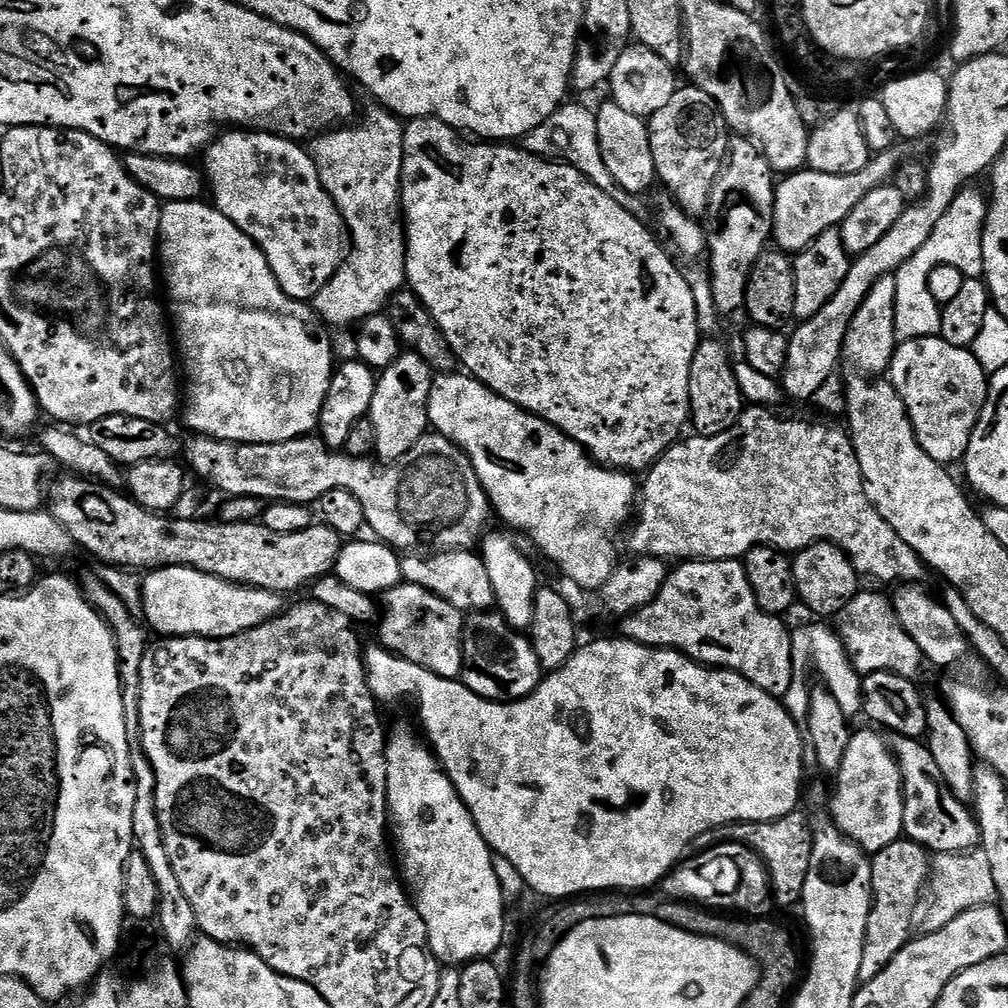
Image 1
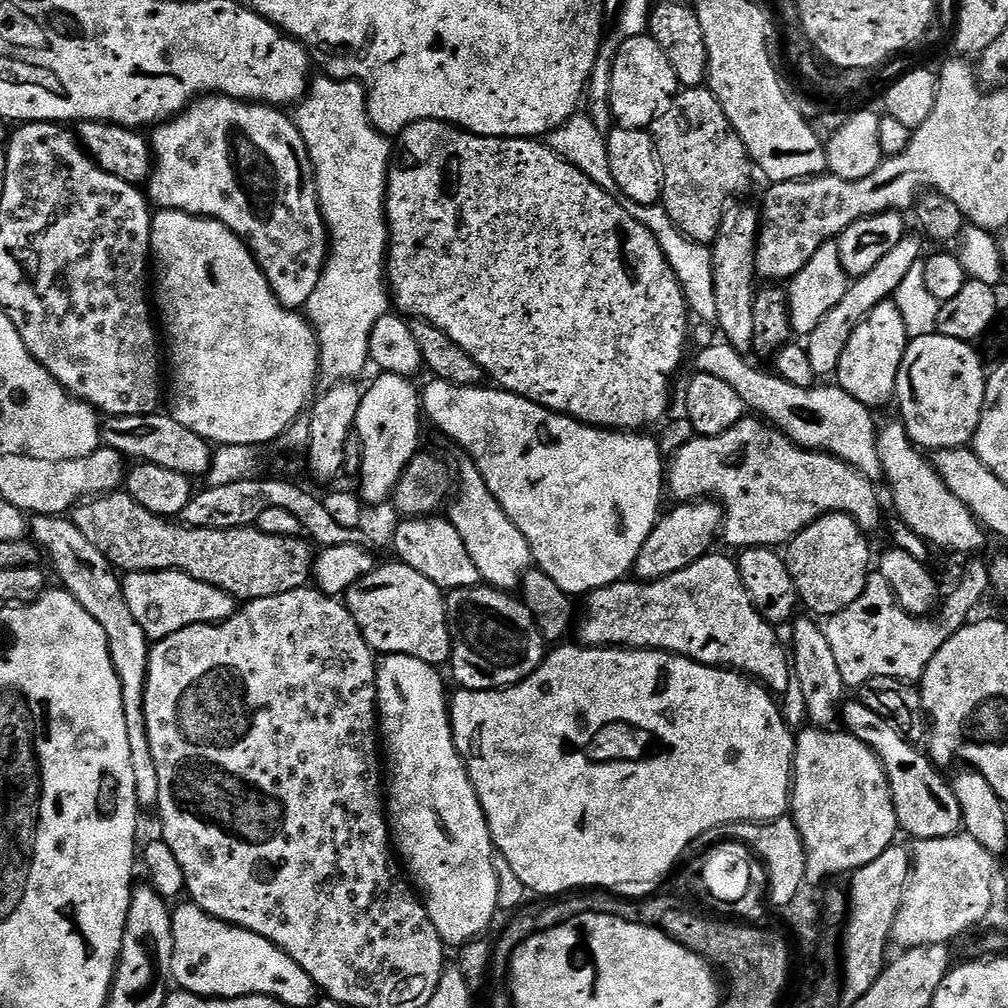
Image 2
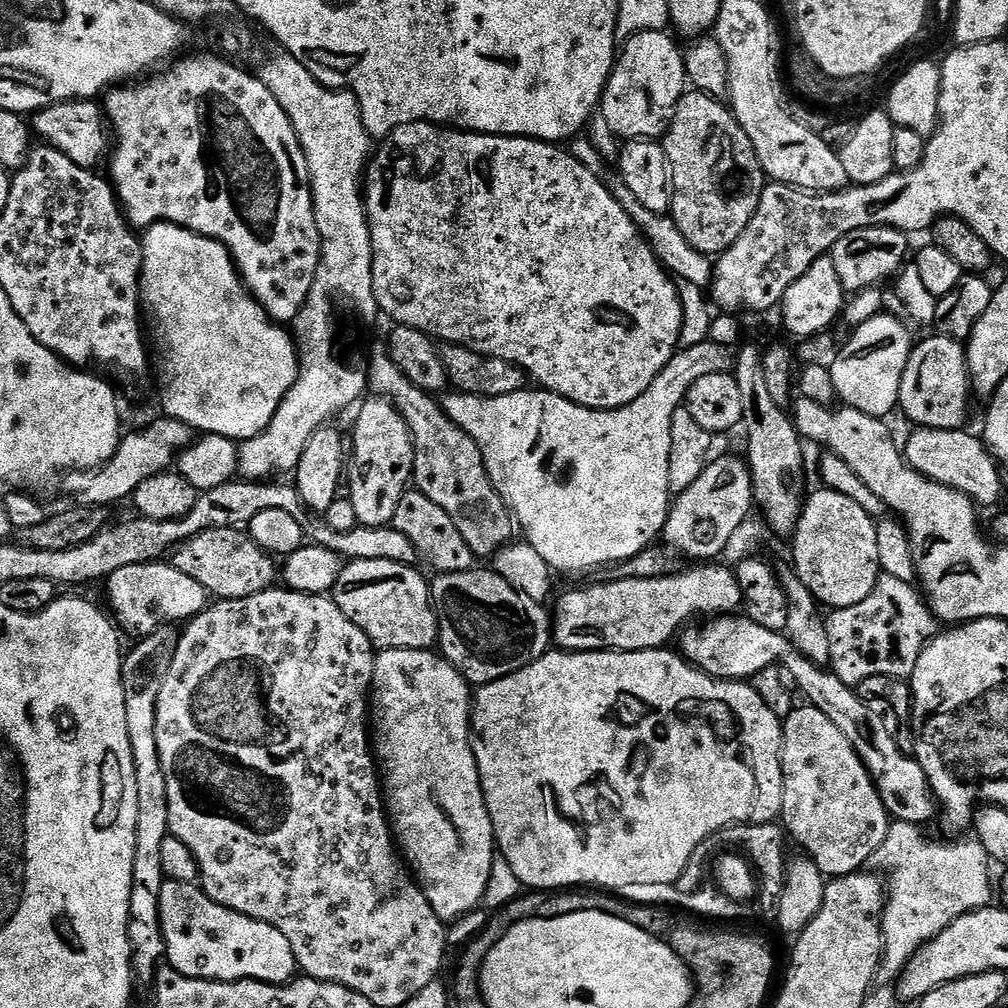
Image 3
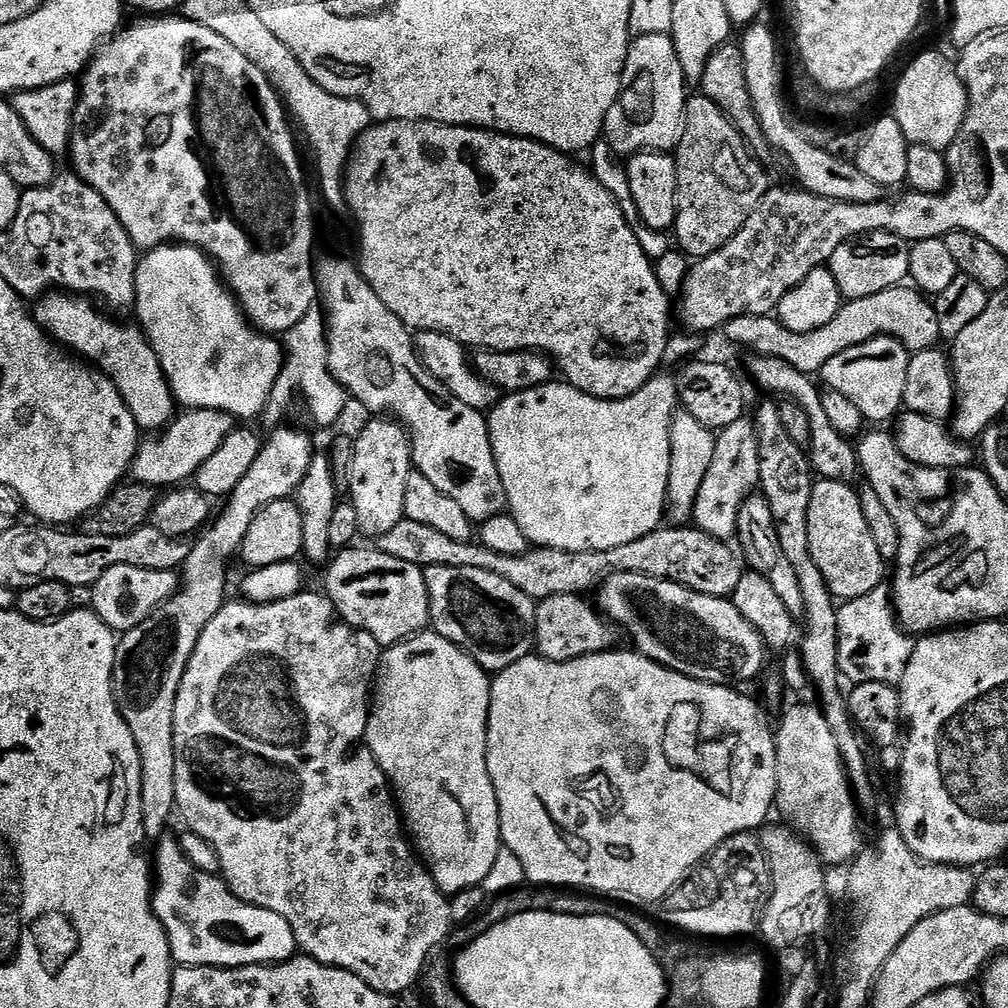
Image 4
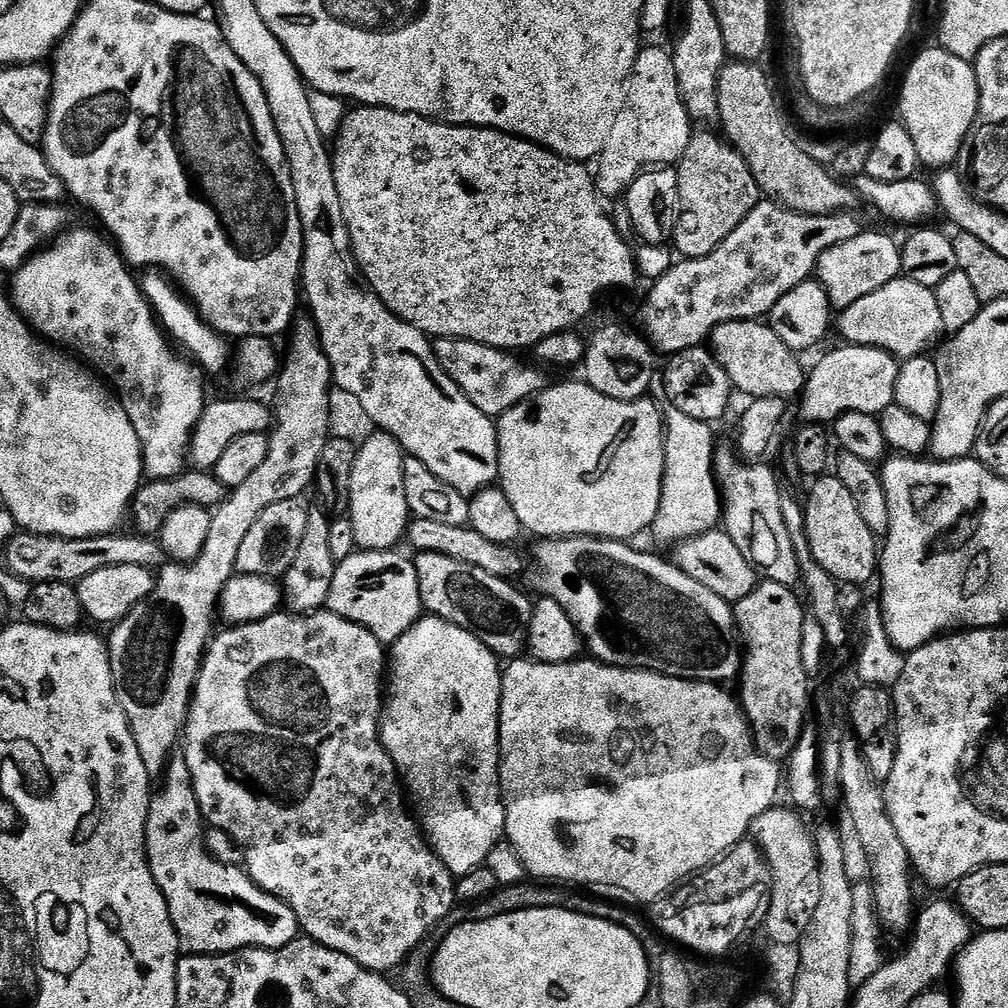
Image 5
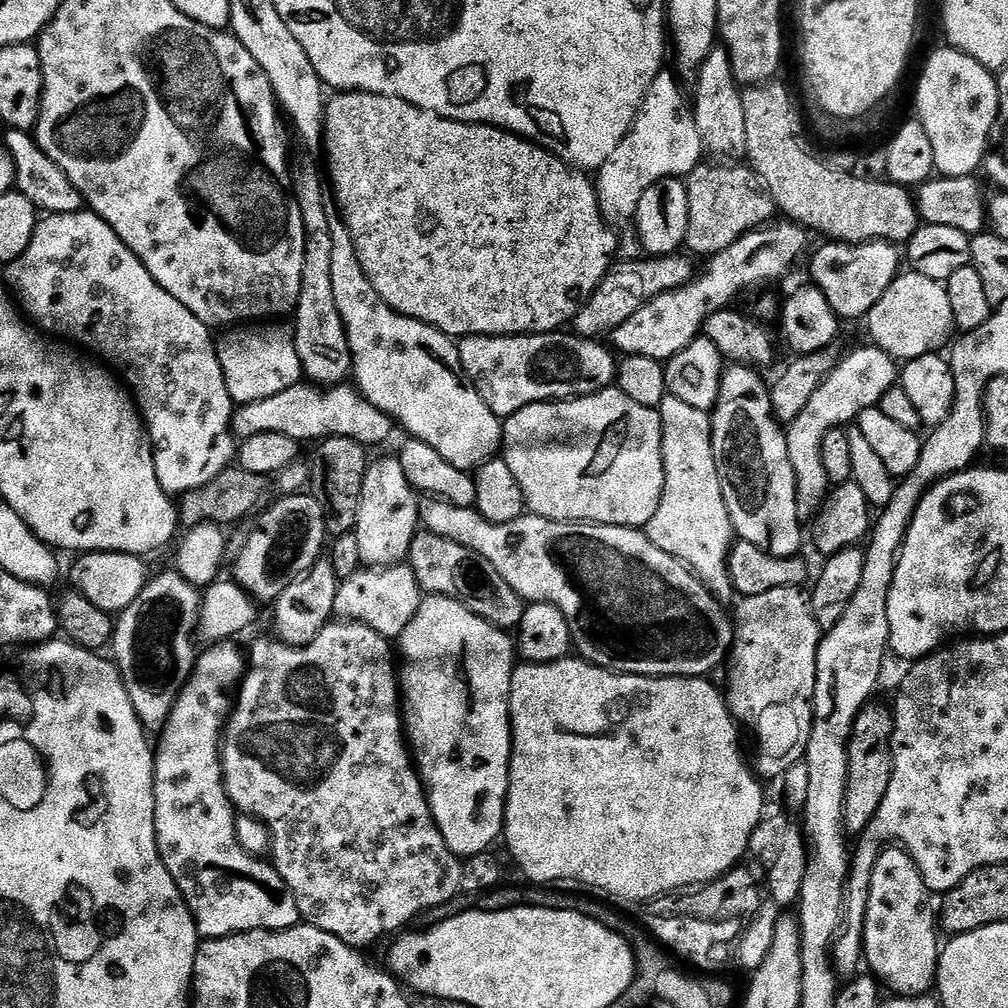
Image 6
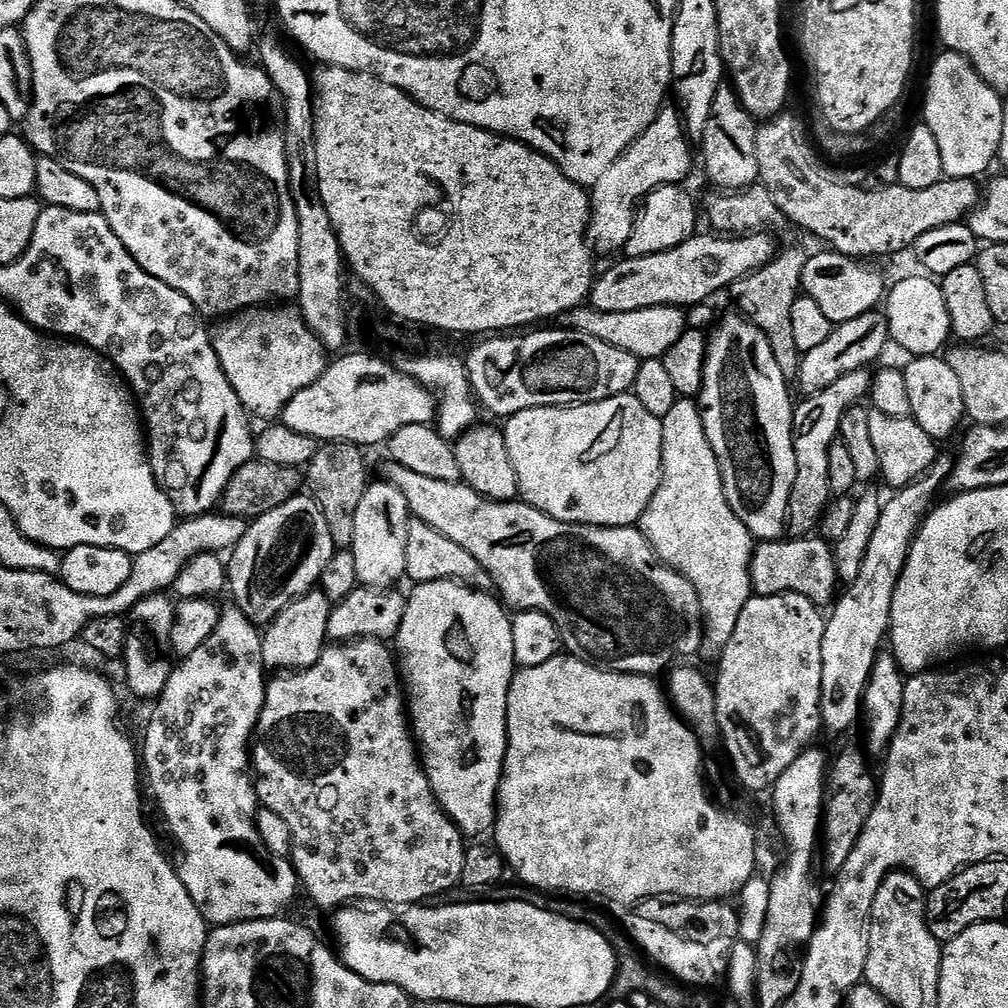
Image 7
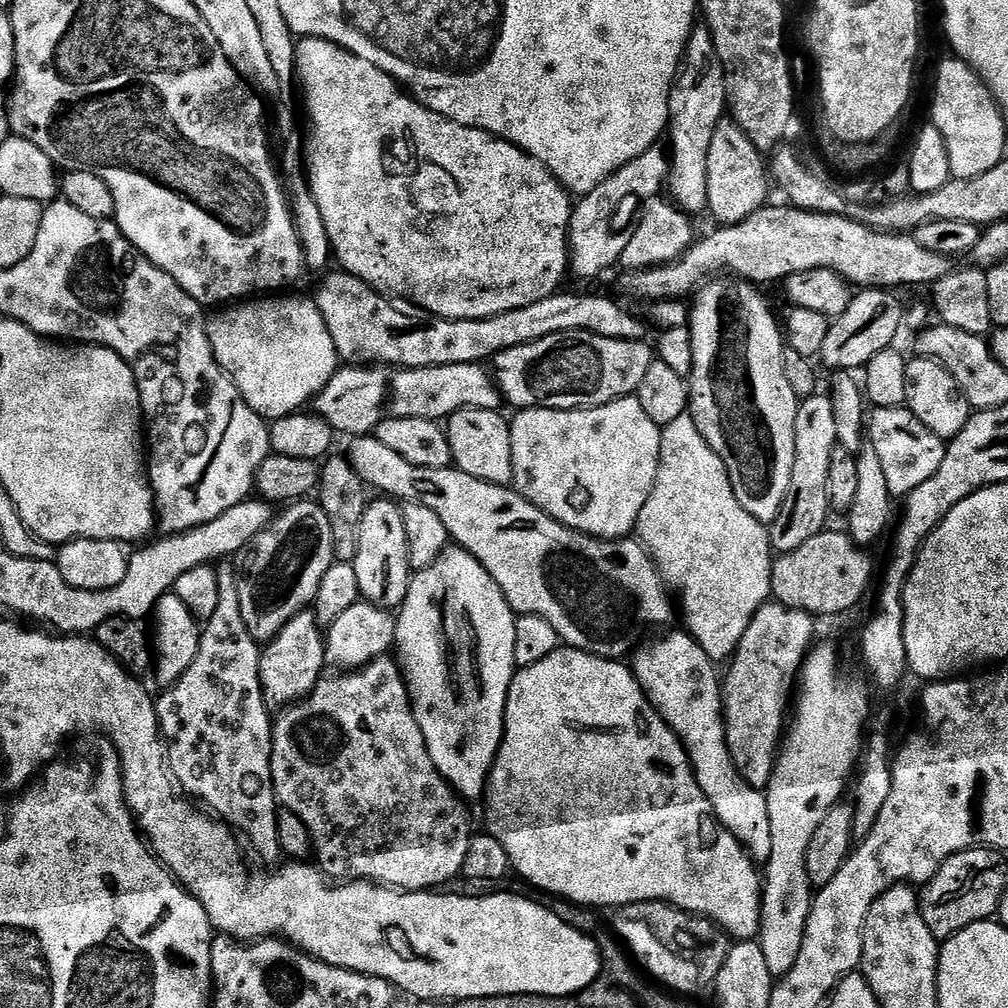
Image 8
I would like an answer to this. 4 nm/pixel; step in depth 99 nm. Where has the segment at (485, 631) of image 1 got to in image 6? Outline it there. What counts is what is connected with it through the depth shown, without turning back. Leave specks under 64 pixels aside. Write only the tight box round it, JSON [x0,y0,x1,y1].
[407,530,525,629]

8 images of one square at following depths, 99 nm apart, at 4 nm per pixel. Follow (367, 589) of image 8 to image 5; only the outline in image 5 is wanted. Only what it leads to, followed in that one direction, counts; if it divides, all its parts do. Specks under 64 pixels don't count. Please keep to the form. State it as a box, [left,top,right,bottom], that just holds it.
[347,430,410,552]

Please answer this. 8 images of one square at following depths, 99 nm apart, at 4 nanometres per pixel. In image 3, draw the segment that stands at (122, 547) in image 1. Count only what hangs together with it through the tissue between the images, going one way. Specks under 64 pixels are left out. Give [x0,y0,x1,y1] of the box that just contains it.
[170,528,278,600]

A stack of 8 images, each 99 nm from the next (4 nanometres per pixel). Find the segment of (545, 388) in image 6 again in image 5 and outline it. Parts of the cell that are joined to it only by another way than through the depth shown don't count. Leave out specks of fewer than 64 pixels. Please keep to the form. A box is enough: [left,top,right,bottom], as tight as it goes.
[434,337,546,418]

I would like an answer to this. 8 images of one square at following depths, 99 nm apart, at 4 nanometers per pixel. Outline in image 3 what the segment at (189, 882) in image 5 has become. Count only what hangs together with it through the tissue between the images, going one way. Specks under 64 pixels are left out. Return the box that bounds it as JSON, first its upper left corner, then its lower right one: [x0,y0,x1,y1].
[160,878,298,984]

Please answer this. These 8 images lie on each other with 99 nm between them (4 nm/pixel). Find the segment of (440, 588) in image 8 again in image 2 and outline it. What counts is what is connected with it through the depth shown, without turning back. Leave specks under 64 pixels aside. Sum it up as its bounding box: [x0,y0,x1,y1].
[376,654,500,946]

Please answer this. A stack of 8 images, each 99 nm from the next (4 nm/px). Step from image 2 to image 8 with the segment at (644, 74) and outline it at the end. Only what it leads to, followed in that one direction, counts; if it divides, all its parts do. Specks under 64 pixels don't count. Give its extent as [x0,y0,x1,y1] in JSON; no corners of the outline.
[568,147,670,280]

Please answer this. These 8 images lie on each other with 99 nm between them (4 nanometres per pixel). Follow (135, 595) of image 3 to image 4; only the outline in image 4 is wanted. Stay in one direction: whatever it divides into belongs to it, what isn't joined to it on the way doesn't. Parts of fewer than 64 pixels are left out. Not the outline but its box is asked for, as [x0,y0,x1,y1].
[91,566,178,634]

